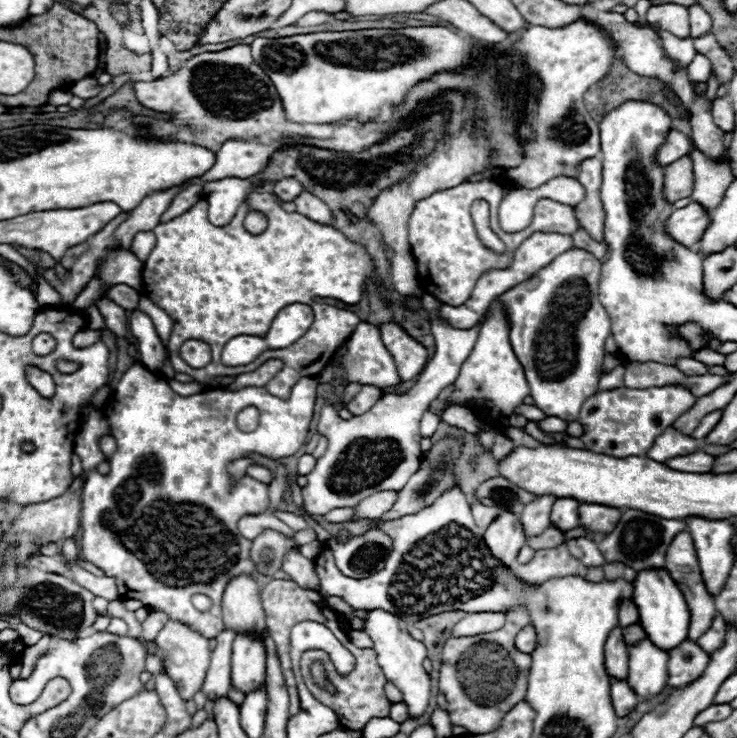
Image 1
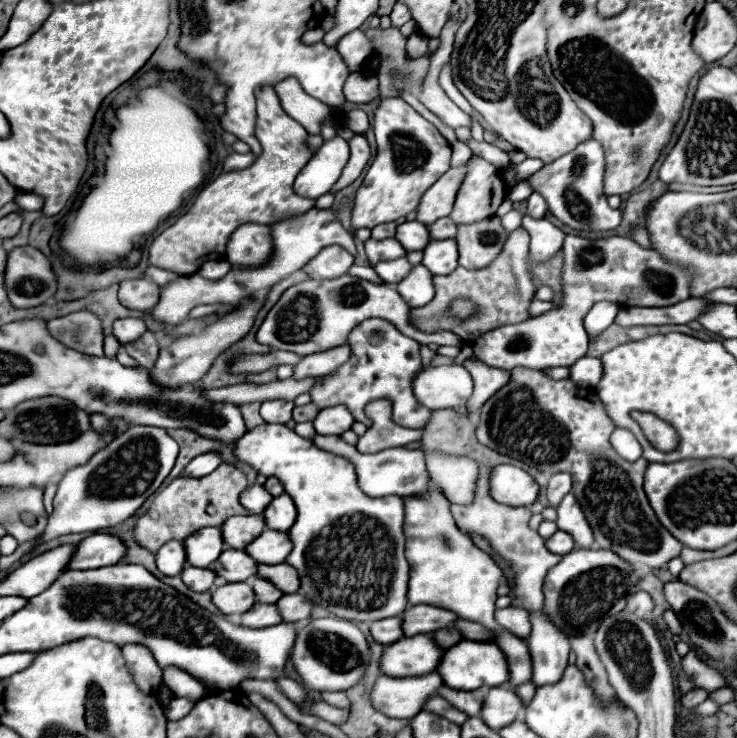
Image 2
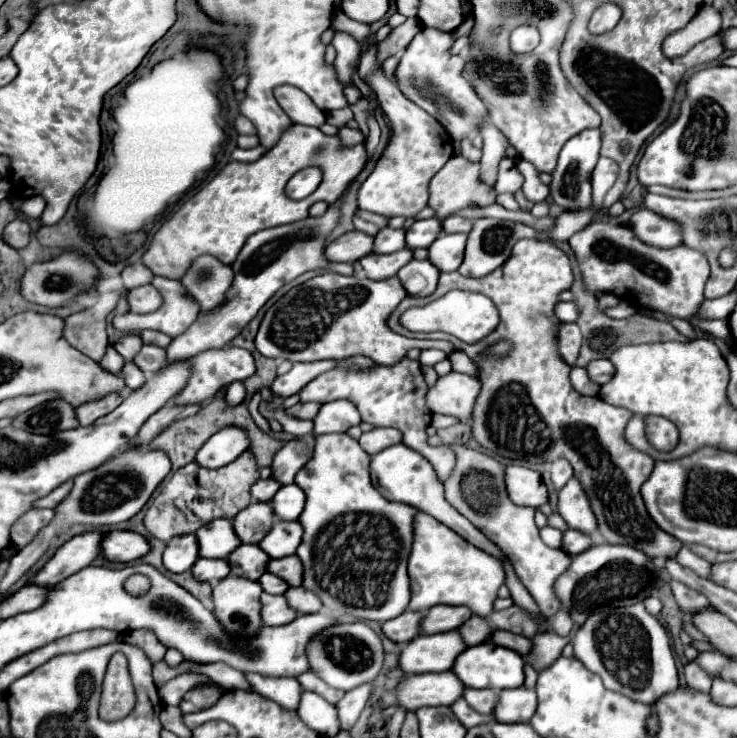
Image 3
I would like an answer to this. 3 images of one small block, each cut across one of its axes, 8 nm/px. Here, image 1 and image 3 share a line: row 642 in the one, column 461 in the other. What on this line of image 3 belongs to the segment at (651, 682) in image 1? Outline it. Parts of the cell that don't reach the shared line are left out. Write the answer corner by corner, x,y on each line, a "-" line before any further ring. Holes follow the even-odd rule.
444,632
438,636
418,634
408,642
400,654
400,666
406,674
444,672
454,666
458,654
466,650
458,632

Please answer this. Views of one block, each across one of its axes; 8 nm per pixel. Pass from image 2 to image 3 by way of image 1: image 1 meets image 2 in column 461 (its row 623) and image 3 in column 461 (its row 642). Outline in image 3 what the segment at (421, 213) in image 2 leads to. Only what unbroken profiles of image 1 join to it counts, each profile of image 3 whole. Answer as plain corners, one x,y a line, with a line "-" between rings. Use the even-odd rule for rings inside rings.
452,156
448,160
448,164
444,164
444,168
440,172
436,172
436,176
430,182
430,202
428,206
436,210
438,218
446,218
462,208
468,206
488,206
494,204
496,200
496,192
492,186
482,184
482,180
478,178
478,168
480,164
472,164
462,156

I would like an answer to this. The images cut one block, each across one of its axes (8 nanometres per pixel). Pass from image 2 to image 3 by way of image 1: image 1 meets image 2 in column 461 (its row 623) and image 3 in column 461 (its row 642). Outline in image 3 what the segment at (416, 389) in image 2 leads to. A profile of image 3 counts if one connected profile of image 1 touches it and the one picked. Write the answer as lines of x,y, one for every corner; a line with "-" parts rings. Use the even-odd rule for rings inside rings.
450,372
428,390
426,402
432,412
454,416
460,422
470,422
472,408
480,392
480,382
474,376

